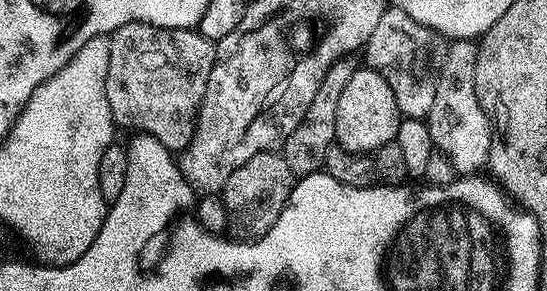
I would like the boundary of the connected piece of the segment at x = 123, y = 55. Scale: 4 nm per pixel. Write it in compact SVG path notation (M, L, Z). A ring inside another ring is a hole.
M139 23L116 28L109 36L105 79L114 125L153 136L174 154L188 148L216 57L216 43L197 30Z

